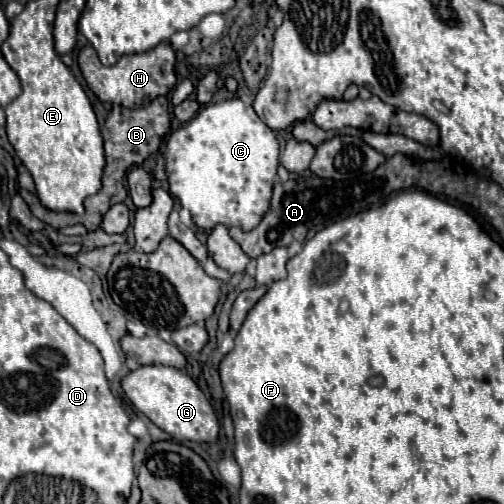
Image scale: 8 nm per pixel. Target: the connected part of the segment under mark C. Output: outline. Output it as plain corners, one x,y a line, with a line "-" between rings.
230,98
210,106
202,106
200,112
180,130
172,132
166,142
166,172
170,192
190,210
192,220
198,228
212,228
216,224
242,226
244,230
254,228
262,214
268,210
268,200
278,168
280,146
276,134
258,118
254,108
240,98

